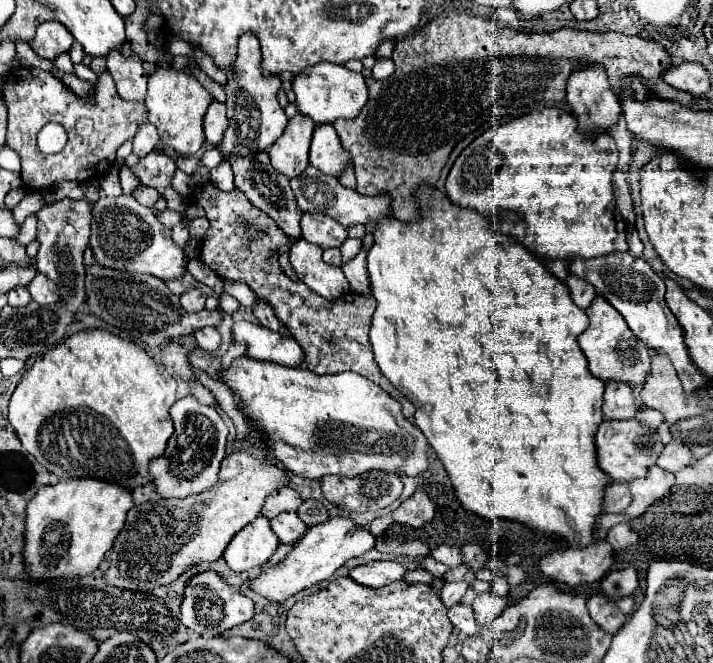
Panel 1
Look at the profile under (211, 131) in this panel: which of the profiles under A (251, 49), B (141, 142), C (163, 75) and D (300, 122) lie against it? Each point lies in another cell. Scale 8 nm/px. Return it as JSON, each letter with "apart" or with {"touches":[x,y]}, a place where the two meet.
{"A":{"touches":[227,123]},"B":"apart","C":{"touches":[202,121]},"D":"apart"}

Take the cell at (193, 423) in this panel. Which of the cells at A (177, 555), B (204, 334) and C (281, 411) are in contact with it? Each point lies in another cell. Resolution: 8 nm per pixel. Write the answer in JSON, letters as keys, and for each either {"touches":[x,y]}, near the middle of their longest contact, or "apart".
{"A":{"touches":[202,490]},"B":"apart","C":"apart"}

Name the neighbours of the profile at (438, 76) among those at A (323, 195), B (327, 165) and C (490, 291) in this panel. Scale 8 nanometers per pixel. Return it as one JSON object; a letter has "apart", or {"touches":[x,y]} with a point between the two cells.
{"A":{"touches":[376,196]},"B":{"touches":[341,143]},"C":{"touches":[415,202]}}

